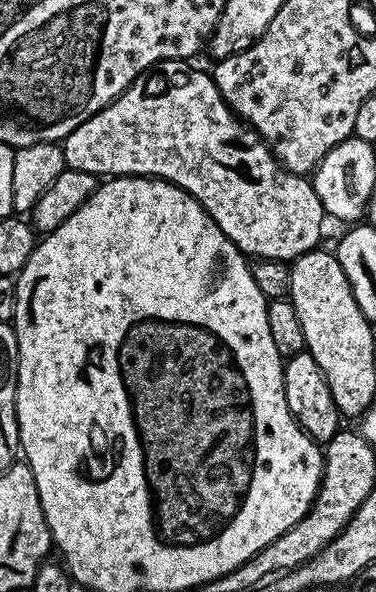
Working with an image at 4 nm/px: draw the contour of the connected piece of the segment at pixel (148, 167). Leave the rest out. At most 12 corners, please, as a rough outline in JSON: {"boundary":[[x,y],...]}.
{"boundary":[[163,59],[61,140],[176,183],[248,257],[320,246],[310,178]]}

